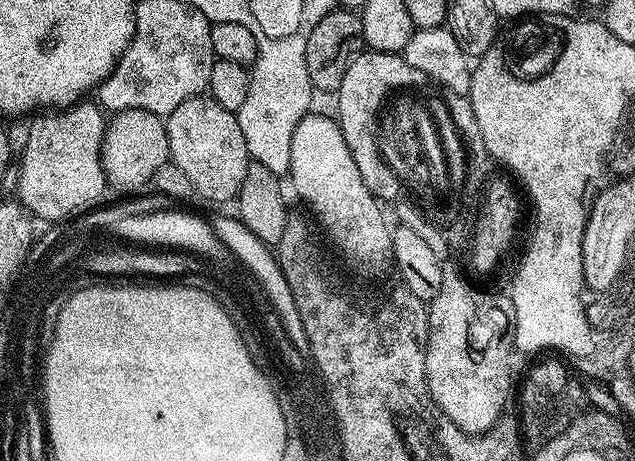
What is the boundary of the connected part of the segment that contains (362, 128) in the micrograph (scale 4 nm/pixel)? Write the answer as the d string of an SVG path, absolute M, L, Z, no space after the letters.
M363 51L354 58L348 71L344 71L344 79L336 94L336 120L344 135L344 143L348 143L348 151L352 151L352 159L360 170L360 179L364 179L364 187L368 187L368 191L379 203L394 203L399 188L392 171L386 169L388 164L378 161L378 148L374 137L374 109L378 109L378 97L382 97L386 89L391 89L393 85L402 85L402 81L418 81L419 73L416 67L408 67L401 53Z

